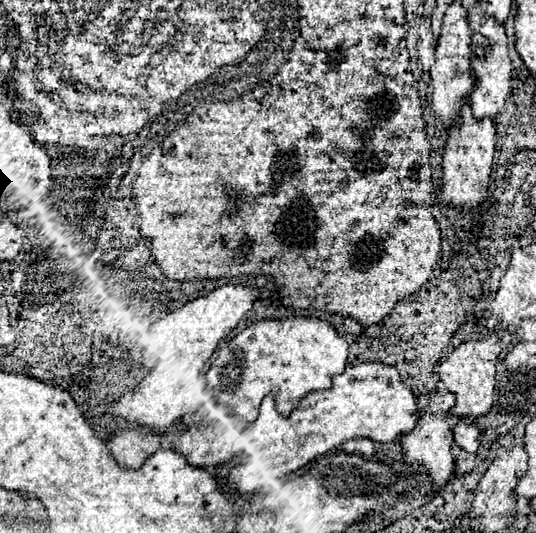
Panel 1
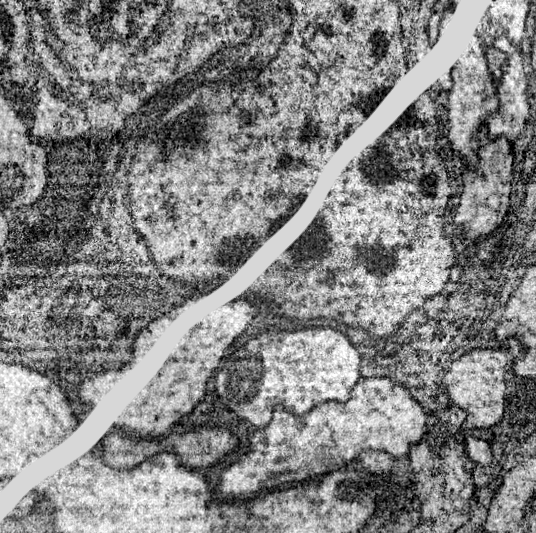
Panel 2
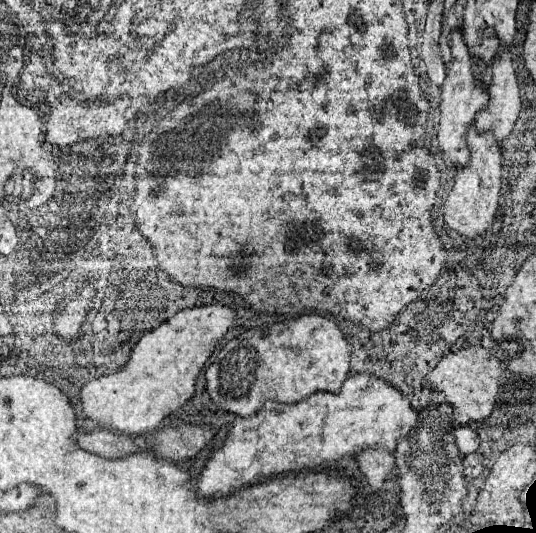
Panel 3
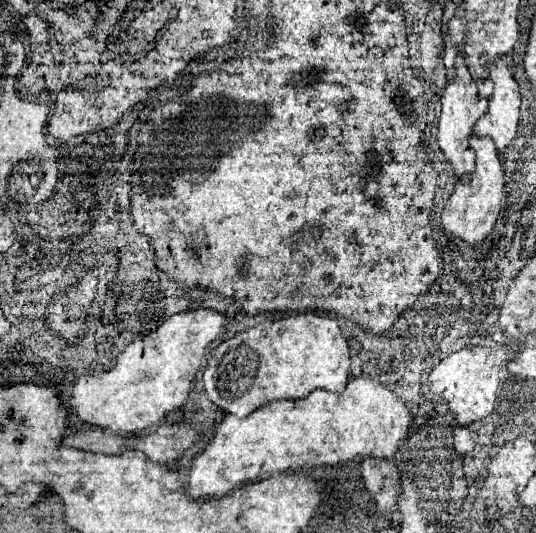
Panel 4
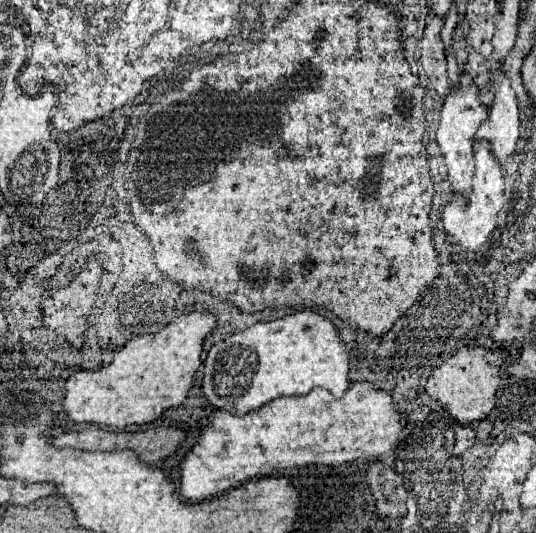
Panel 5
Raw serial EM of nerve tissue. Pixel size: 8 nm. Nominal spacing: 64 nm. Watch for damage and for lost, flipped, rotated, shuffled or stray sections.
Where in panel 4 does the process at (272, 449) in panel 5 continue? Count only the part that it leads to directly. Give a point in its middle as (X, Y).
(321, 431)

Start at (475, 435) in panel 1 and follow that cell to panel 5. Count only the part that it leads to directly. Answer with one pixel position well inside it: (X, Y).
(465, 437)

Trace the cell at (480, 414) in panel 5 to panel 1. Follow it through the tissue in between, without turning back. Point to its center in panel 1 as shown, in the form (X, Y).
(469, 373)

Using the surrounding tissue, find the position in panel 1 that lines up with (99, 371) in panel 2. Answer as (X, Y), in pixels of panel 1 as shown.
(113, 384)

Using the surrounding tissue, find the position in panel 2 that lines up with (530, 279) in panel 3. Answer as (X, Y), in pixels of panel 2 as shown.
(535, 284)

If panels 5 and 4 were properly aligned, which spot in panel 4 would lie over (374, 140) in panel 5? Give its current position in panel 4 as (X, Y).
(374, 140)

